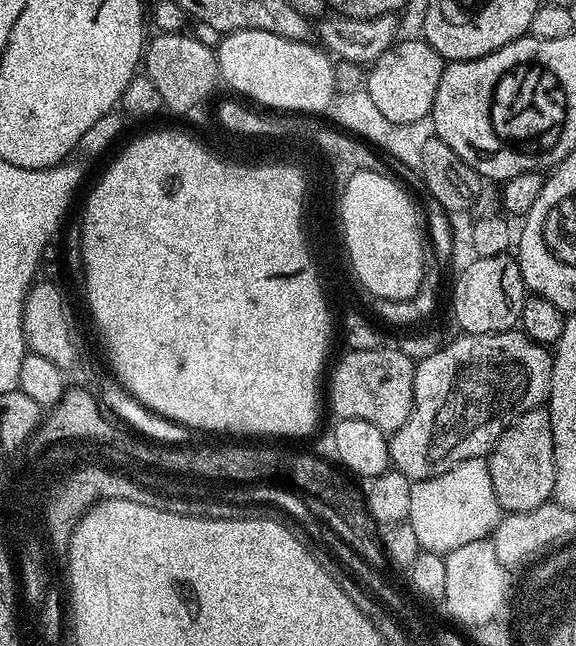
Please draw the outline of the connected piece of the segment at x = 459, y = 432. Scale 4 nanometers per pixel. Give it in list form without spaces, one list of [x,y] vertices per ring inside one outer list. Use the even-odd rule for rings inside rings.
[[[513,330],[510,332],[495,332],[494,334],[482,334],[481,336],[469,336],[467,334],[457,335],[457,340],[449,339],[443,348],[436,353],[430,354],[426,359],[416,364],[414,374],[414,402],[412,403],[412,413],[410,418],[398,429],[391,433],[388,441],[388,455],[393,469],[402,474],[406,474],[408,479],[415,482],[418,480],[429,480],[435,476],[446,474],[453,464],[460,464],[470,458],[484,458],[492,451],[492,447],[498,442],[498,438],[506,429],[511,426],[522,414],[526,414],[532,408],[541,407],[548,399],[548,391],[552,385],[552,357],[553,353],[545,345],[531,338],[523,330]]]

